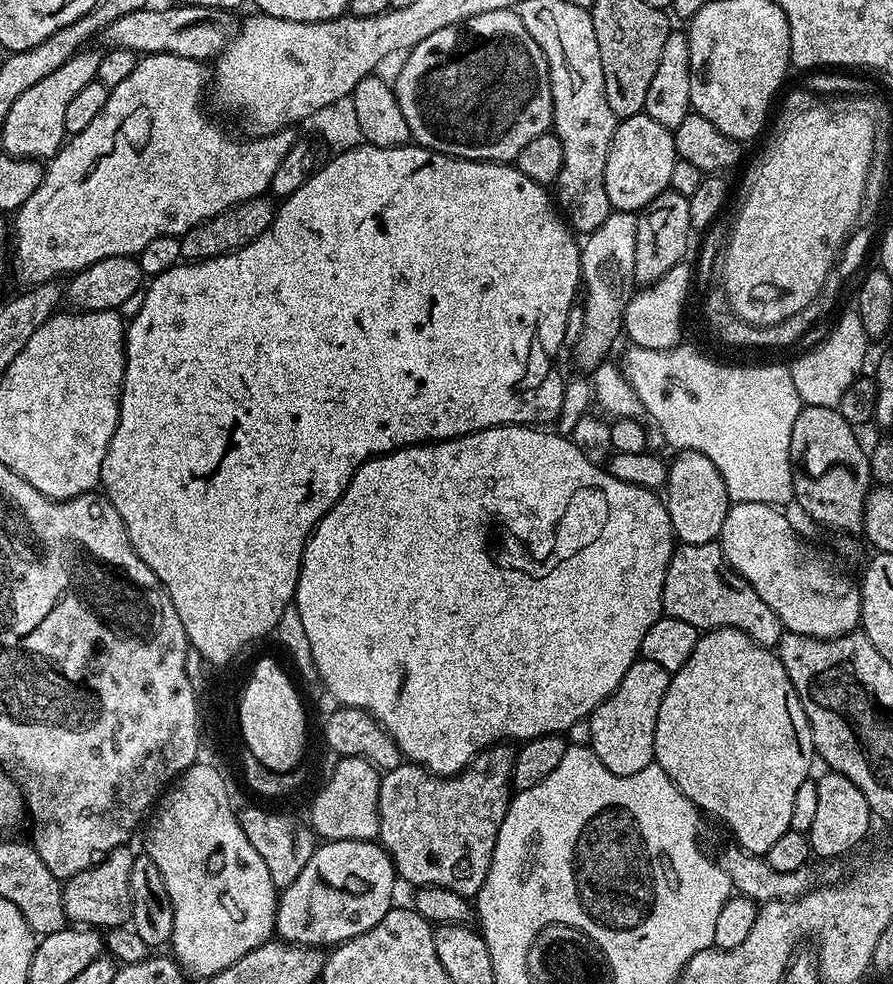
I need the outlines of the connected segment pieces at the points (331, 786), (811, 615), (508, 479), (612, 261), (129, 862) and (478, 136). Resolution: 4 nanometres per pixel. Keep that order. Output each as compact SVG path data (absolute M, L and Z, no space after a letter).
M339 757L328 781L320 788L312 804L310 827L321 841L376 840L380 834L378 790L381 773L362 758Z
M762 502L731 505L718 537L728 565L758 590L758 598L778 614L787 631L819 640L849 636L860 628L857 581L852 581L831 555L807 544L780 512L779 507Z
M502 424L499 428L487 428L481 432L472 432L469 436L459 436L453 440L437 440L435 442L421 442L407 448L399 448L397 452L388 452L385 456L373 456L365 460L363 466L350 478L346 490L338 498L338 502L327 514L316 523L316 528L308 537L302 562L300 563L300 577L296 587L294 606L302 618L302 627L306 630L306 639L310 641L310 654L312 655L312 668L320 675L324 688L336 699L337 705L346 708L357 708L369 714L381 724L394 738L401 757L405 761L419 764L427 772L436 776L456 776L463 772L464 767L470 763L480 752L485 752L493 744L501 742L523 742L533 740L539 736L555 736L568 734L576 723L587 721L593 710L602 701L610 698L626 675L626 670L640 656L642 638L646 638L646 630L654 626L664 612L662 602L662 586L666 582L666 570L670 566L670 558L674 551L674 535L671 526L670 514L665 501L651 488L634 486L630 482L622 482L614 478L599 464L591 464L574 446L574 442L567 436L561 436L556 430L545 430L540 426L525 426L522 424Z
M613 211L598 226L598 230L587 233L586 239L580 244L580 279L582 281L582 305L585 310L585 326L581 337L574 345L576 364L580 368L595 370L609 359L608 351L612 348L612 340L621 339L624 331L624 315L626 306L632 301L634 289L637 287L634 274L634 249L638 247L638 216L635 212Z
M128 846L116 848L102 862L90 866L90 870L82 870L82 874L63 881L64 914L73 925L111 930L125 927L131 921L130 866L134 866L137 853L130 849Z
M503 8L502 10L490 10L486 14L474 14L474 18L466 18L460 24L446 26L442 30L434 30L418 46L414 46L403 57L404 65L400 73L394 79L398 106L402 106L402 114L406 118L406 126L410 126L412 140L419 147L430 148L434 152L444 152L448 156L456 156L459 160L490 160L493 162L512 162L516 156L538 134L549 131L552 128L552 115L554 114L554 98L552 97L552 83L548 73L548 63L534 38L530 38L530 30L522 26L522 18L519 11Z

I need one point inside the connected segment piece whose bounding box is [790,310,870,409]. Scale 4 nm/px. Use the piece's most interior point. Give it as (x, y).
(821, 376)

